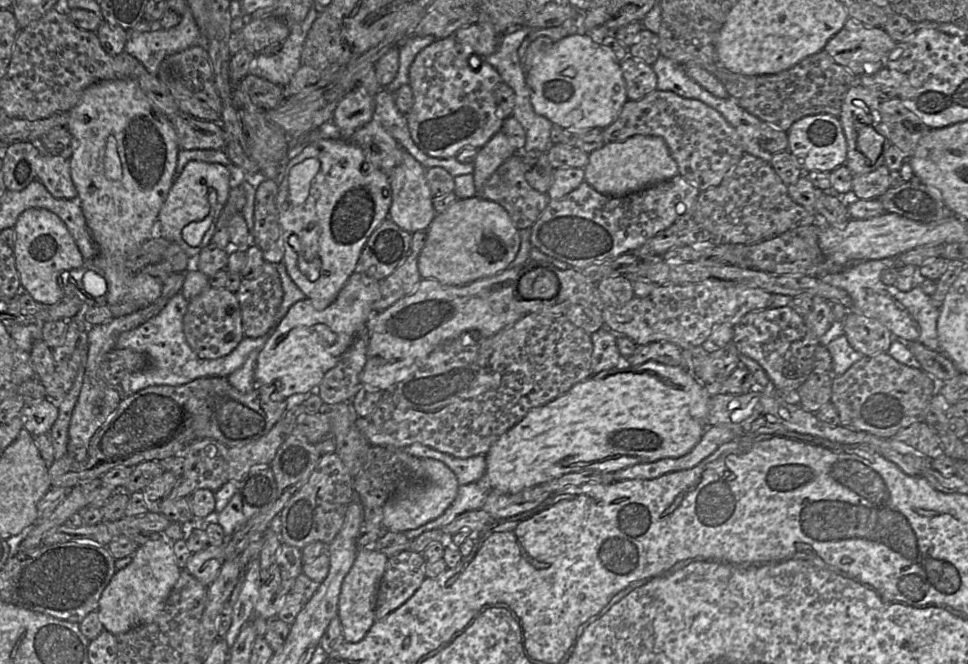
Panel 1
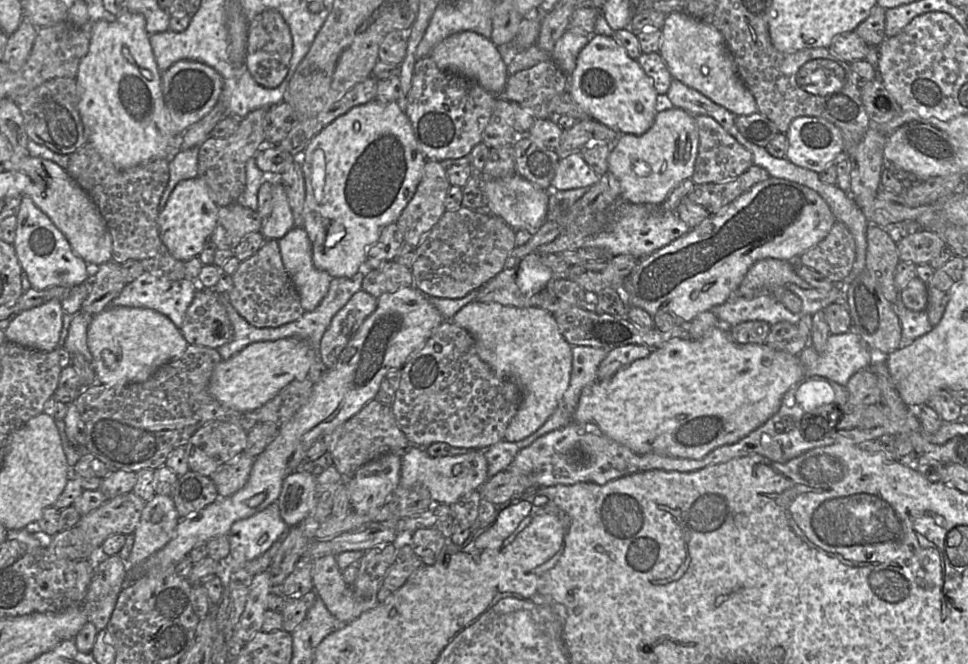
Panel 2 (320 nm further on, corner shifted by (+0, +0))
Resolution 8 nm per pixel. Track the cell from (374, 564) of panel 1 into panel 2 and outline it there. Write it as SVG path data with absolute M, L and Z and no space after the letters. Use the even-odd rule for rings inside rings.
M335 555L312 560L312 580L313 590L340 624L350 623L378 604L376 599L362 599L354 593L344 581Z

